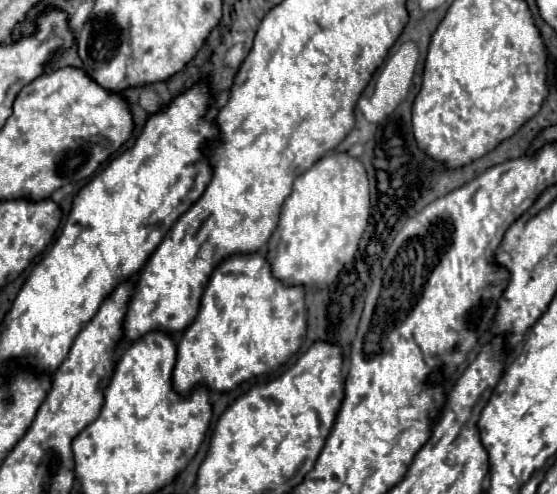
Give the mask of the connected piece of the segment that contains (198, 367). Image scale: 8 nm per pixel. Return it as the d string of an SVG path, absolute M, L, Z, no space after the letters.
M264 251L238 253L226 257L212 273L202 295L196 319L186 327L178 339L178 361L172 383L184 397L196 385L206 385L210 391L230 391L242 381L270 373L286 363L302 345L306 337L306 289L302 285L286 285L272 275Z

